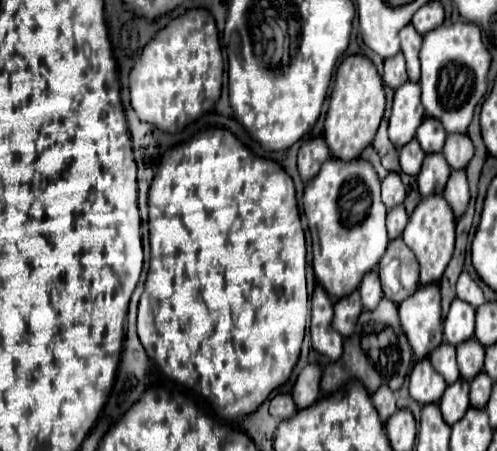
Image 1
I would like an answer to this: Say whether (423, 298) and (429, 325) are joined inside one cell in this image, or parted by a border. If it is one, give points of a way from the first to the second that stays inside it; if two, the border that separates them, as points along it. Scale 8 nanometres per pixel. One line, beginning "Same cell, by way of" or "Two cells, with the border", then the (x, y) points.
Same cell, by way of (429, 312)

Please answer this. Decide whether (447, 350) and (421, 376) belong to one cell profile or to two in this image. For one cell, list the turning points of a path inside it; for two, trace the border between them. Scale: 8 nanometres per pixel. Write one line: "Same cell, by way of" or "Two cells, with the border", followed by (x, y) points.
Two cells, with the border (428, 358), (431, 361), (432, 367), (435, 368), (435, 370), (439, 372), (441, 376), (443, 376), (445, 382), (448, 385)

